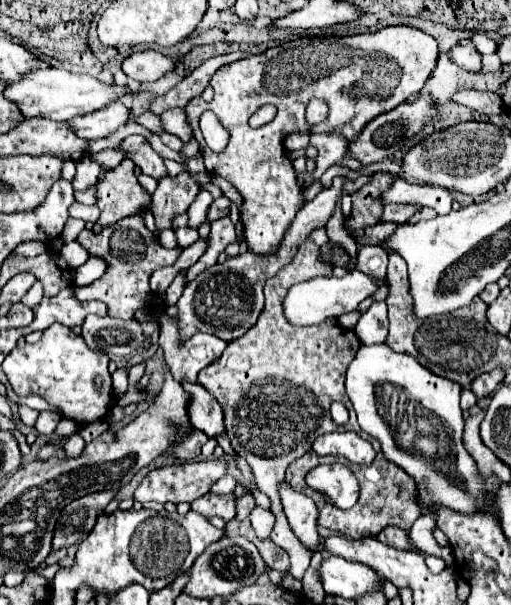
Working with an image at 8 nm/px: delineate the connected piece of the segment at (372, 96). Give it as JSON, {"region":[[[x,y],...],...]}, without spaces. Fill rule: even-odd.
{"region":[[[387,26],[373,34],[349,36],[349,44],[347,44],[347,38],[337,38],[337,36],[297,38],[297,40],[285,42],[281,46],[269,48],[263,54],[249,56],[239,62],[221,66],[215,72],[215,76],[211,78],[211,88],[215,90],[213,102],[205,104],[201,98],[193,98],[185,110],[187,110],[187,120],[193,128],[193,136],[201,144],[201,154],[203,154],[207,172],[211,176],[221,176],[221,178],[229,180],[245,200],[241,220],[245,224],[245,240],[247,240],[249,250],[253,250],[257,254],[275,252],[281,238],[285,236],[285,230],[289,228],[291,220],[295,218],[297,210],[305,204],[303,190],[297,184],[293,164],[283,156],[285,136],[289,136],[293,132],[307,132],[307,134],[339,132],[347,140],[353,140],[369,120],[403,104],[411,94],[421,92],[421,88],[425,86],[427,78],[431,76],[435,64],[437,64],[437,42],[433,36],[429,36],[417,28],[409,28],[409,26]],[[313,96],[323,98],[329,106],[327,120],[317,126],[307,124],[307,120],[305,120],[305,106],[307,106],[309,98],[313,98]],[[265,104],[273,104],[277,108],[277,116],[273,122],[255,130],[247,124],[247,120],[255,110],[259,110]],[[205,110],[211,110],[219,118],[219,122],[231,132],[231,140],[229,140],[227,148],[219,154],[211,152],[207,148],[207,144],[201,136],[201,130],[199,130],[199,116]]]}

